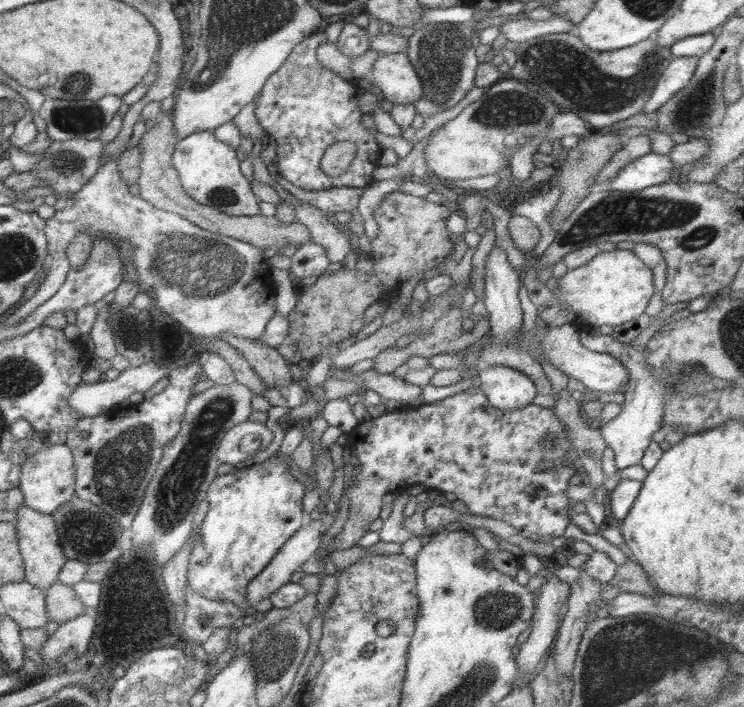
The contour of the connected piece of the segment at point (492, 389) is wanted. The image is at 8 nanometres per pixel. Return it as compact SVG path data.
M481 366L476 385L497 410L517 410L535 398L535 383L522 372L508 366Z

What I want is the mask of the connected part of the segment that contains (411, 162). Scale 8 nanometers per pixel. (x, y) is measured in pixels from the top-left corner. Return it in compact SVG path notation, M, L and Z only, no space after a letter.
M429 136L419 139L412 145L409 154L399 158L391 166L377 166L372 170L373 181L382 181L385 179L402 179L406 182L409 176L423 177L427 172L427 163L425 162L424 150L427 146Z

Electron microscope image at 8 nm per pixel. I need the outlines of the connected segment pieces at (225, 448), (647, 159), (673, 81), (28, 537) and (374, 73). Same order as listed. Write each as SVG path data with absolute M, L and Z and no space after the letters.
M246 421L237 423L235 426L225 431L225 434L219 439L218 445L213 450L214 455L219 459L219 463L237 464L242 462L245 457L237 448L237 443L245 434L256 434L261 438L259 450L265 450L273 438L273 433L268 429L266 423Z
M649 151L643 156L634 158L618 173L610 178L607 189L616 191L641 190L669 181L675 170L668 155L655 154Z
M695 56L675 57L669 62L669 65L663 70L661 76L657 78L656 85L651 91L651 96L640 108L640 113L651 114L669 98L673 96L690 79L695 71L698 58Z
M20 506L15 510L15 532L17 532L17 548L24 562L24 581L46 591L57 580L59 571L68 558L59 546L59 540L52 517L47 514Z
M406 53L379 54L368 79L378 86L383 97L395 104L413 104L422 96L422 82Z

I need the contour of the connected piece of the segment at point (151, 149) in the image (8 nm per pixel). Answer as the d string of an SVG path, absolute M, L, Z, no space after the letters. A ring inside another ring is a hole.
M170 111L159 112L155 122L153 122L153 127L151 129L145 128L145 132L139 140L142 151L139 165L140 173L136 184L138 186L138 195L143 200L158 209L178 214L181 218L188 220L191 224L203 230L208 230L215 234L224 234L226 237L248 242L251 246L256 246L257 248L277 248L281 250L286 246L298 247L310 242L309 229L301 221L295 220L290 223L284 223L275 216L266 217L263 215L231 216L194 201L182 189L177 171L172 165L172 152L178 140L170 117Z

